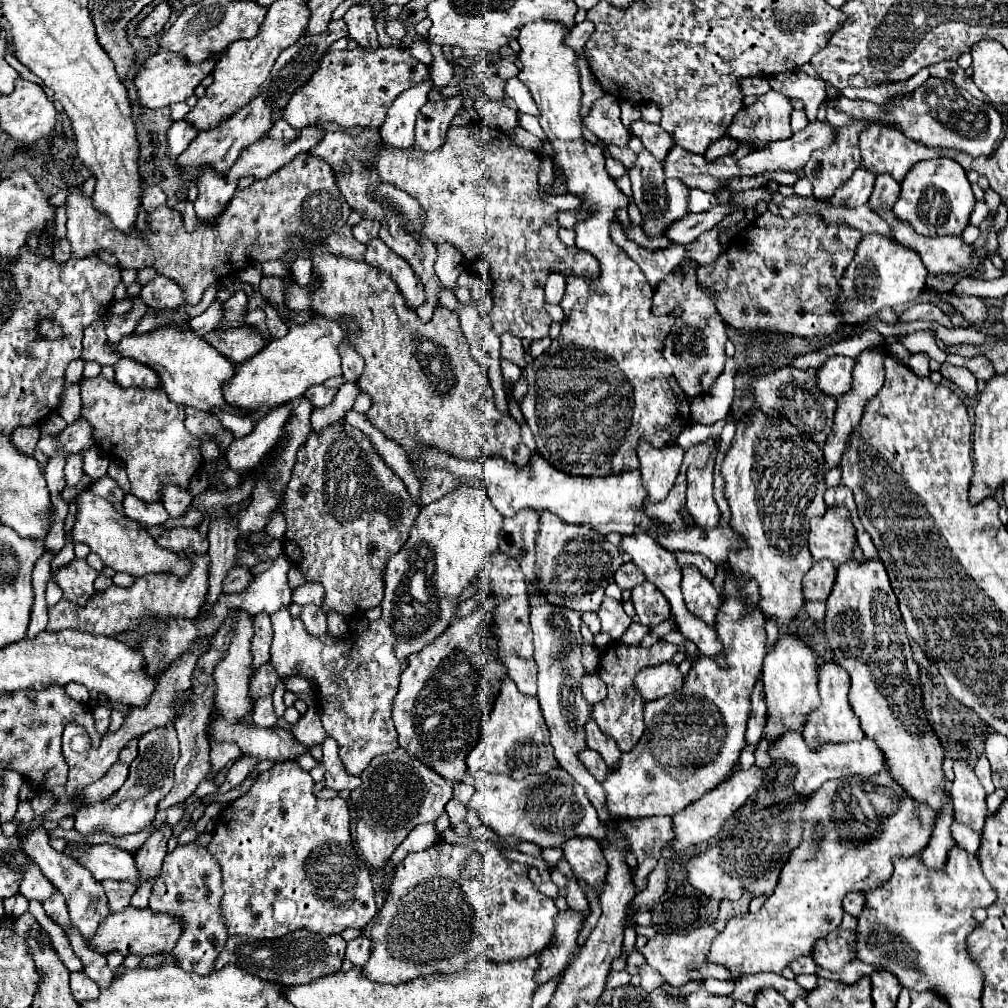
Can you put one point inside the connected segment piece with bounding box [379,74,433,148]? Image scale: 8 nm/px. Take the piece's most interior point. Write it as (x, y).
(397, 131)

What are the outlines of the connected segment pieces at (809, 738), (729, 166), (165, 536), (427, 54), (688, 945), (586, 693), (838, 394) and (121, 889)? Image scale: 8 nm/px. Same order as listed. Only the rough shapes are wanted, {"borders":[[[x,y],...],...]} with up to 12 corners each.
{"borders":[[[819,668],[821,706],[809,712],[807,744],[865,738],[849,706],[847,670]],[[815,120],[789,140],[771,142],[735,162],[693,160],[713,178],[801,170],[811,152],[829,148],[835,128]],[[147,526],[161,548],[207,552],[195,527]],[[426,40],[415,42],[409,48],[411,56],[430,66],[433,56]],[[715,932],[657,934],[641,948],[673,988],[733,980],[707,958]],[[585,676],[581,690],[589,706],[603,702],[607,686],[599,676]],[[829,356],[817,368],[823,394],[843,398],[857,358]],[[103,882],[113,912],[129,906],[137,890],[129,882]]]}

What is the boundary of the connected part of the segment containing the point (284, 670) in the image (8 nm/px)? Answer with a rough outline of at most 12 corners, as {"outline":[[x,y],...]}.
{"outline":[[483,488],[423,506],[355,638],[271,616],[271,664],[319,688],[359,776],[397,748],[407,658],[451,624],[497,550]]}

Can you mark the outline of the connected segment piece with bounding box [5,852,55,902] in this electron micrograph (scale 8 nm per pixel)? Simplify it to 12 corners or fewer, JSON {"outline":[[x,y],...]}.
{"outline":[[25,854],[5,858],[21,868],[19,886],[27,900],[45,902],[55,894],[55,886],[41,874],[37,864]]}

